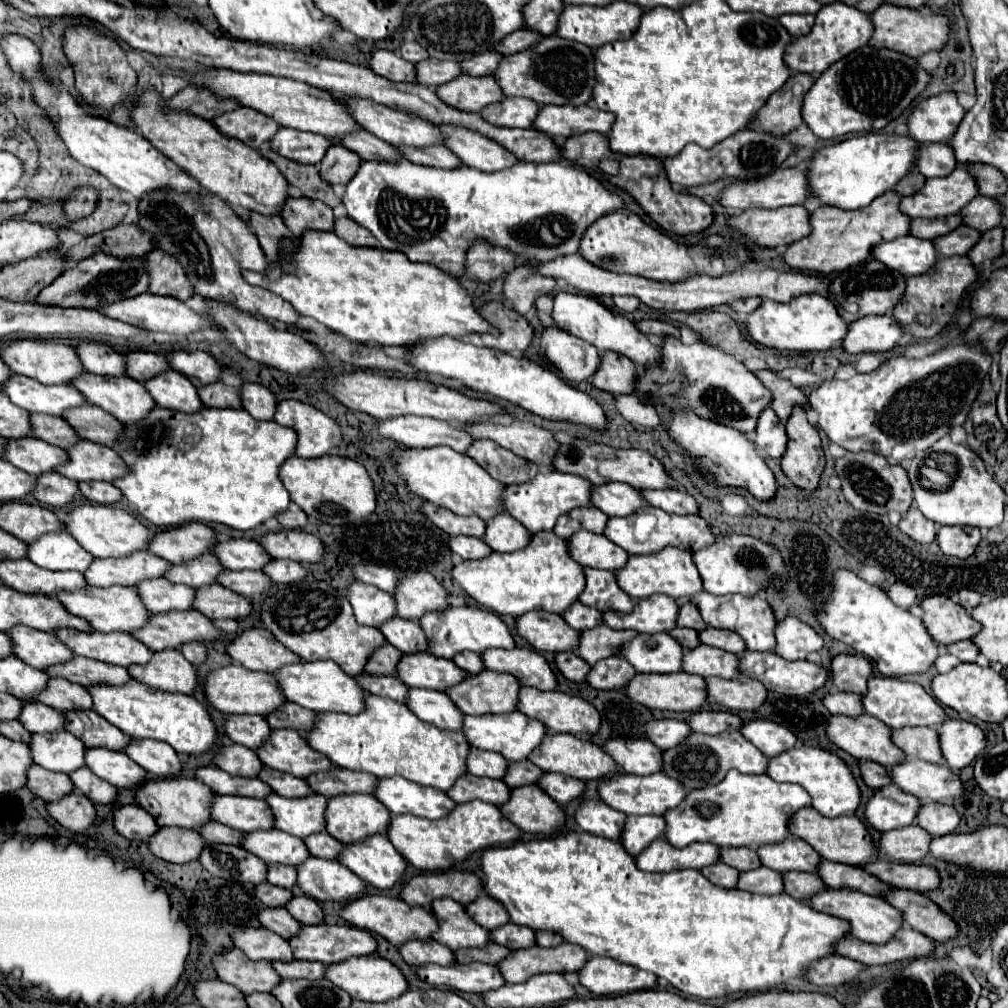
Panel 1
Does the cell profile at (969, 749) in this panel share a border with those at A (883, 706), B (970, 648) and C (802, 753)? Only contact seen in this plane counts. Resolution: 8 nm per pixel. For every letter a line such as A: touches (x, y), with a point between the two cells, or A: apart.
A: touches (942, 723)
B: apart
C: apart

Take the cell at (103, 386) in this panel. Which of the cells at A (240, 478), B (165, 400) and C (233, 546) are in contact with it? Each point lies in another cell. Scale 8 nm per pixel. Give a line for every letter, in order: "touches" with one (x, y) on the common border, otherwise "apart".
A: touches (142, 419)
B: touches (150, 394)
C: apart

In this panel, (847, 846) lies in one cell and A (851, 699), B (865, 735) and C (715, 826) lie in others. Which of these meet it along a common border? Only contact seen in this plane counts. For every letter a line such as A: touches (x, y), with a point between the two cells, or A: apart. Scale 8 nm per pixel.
A: apart
B: apart
C: touches (792, 815)

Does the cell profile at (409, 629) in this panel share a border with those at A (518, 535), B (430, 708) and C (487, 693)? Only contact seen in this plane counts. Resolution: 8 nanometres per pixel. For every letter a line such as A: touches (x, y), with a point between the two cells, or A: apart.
A: apart
B: apart
C: apart

